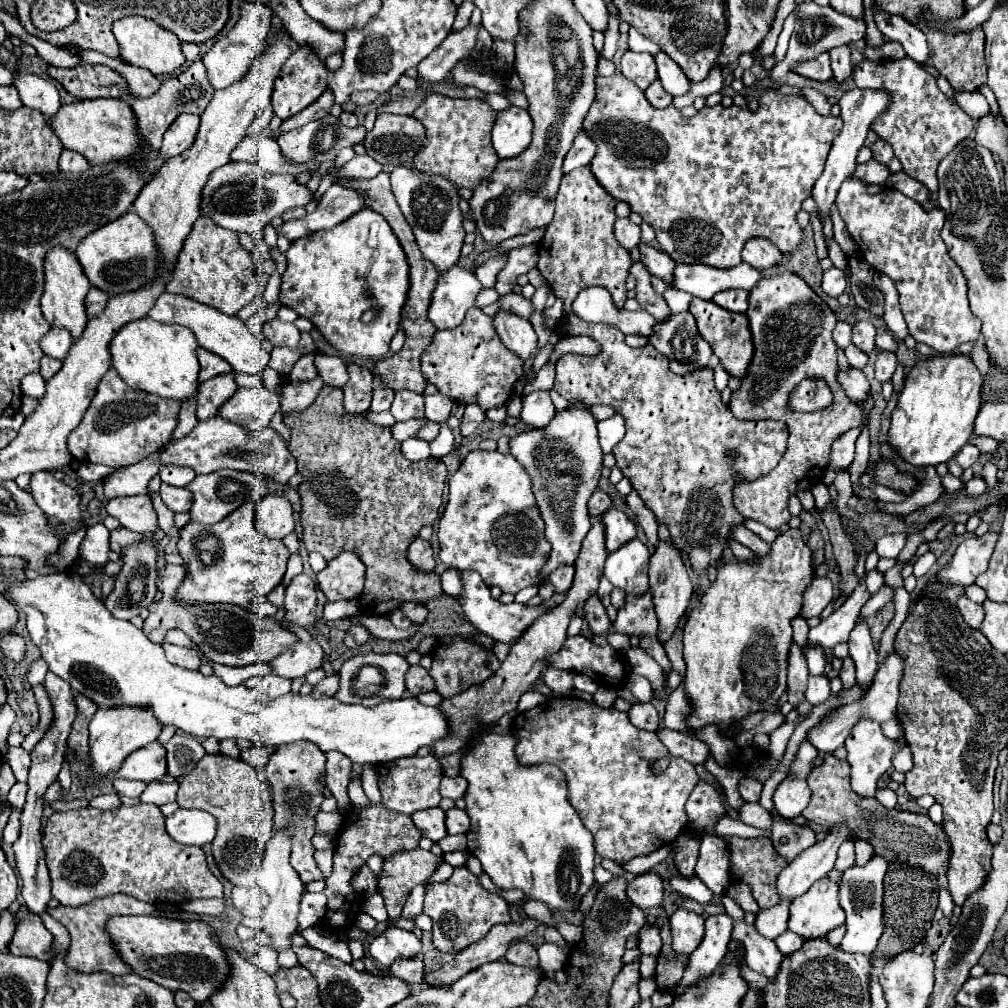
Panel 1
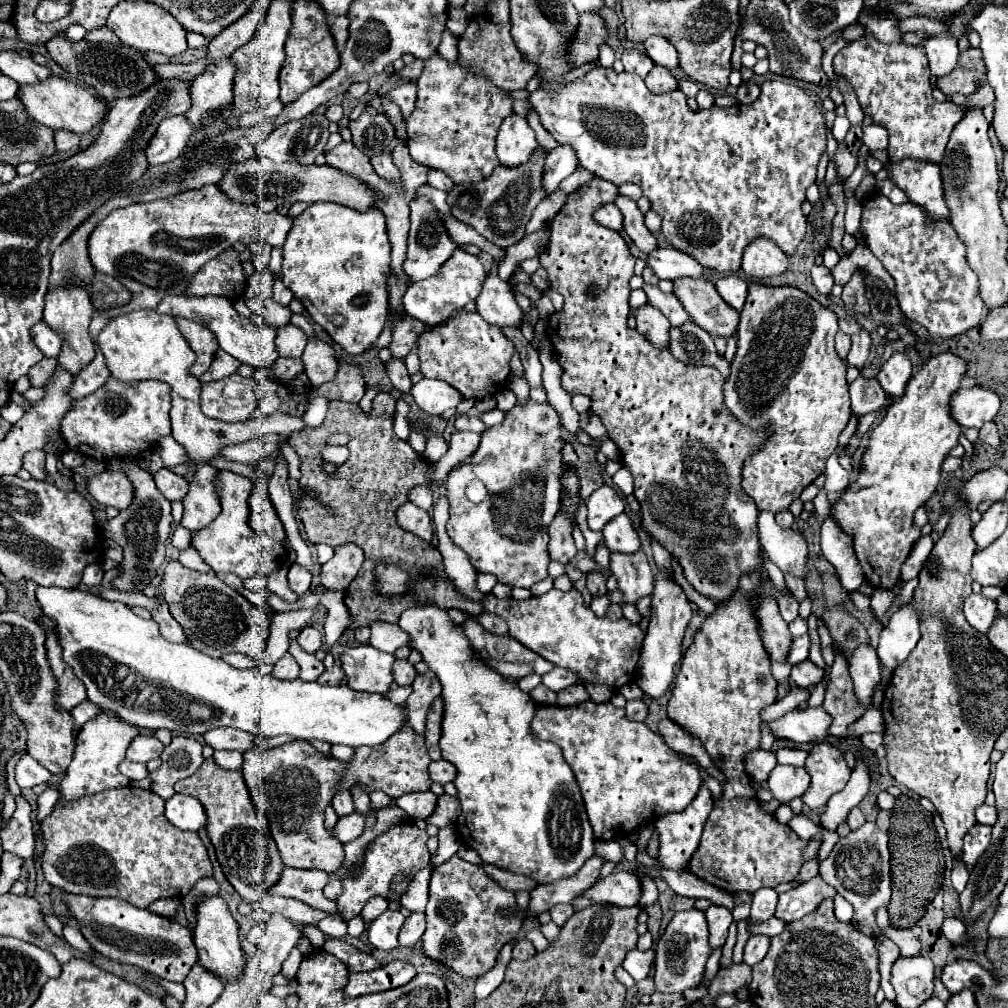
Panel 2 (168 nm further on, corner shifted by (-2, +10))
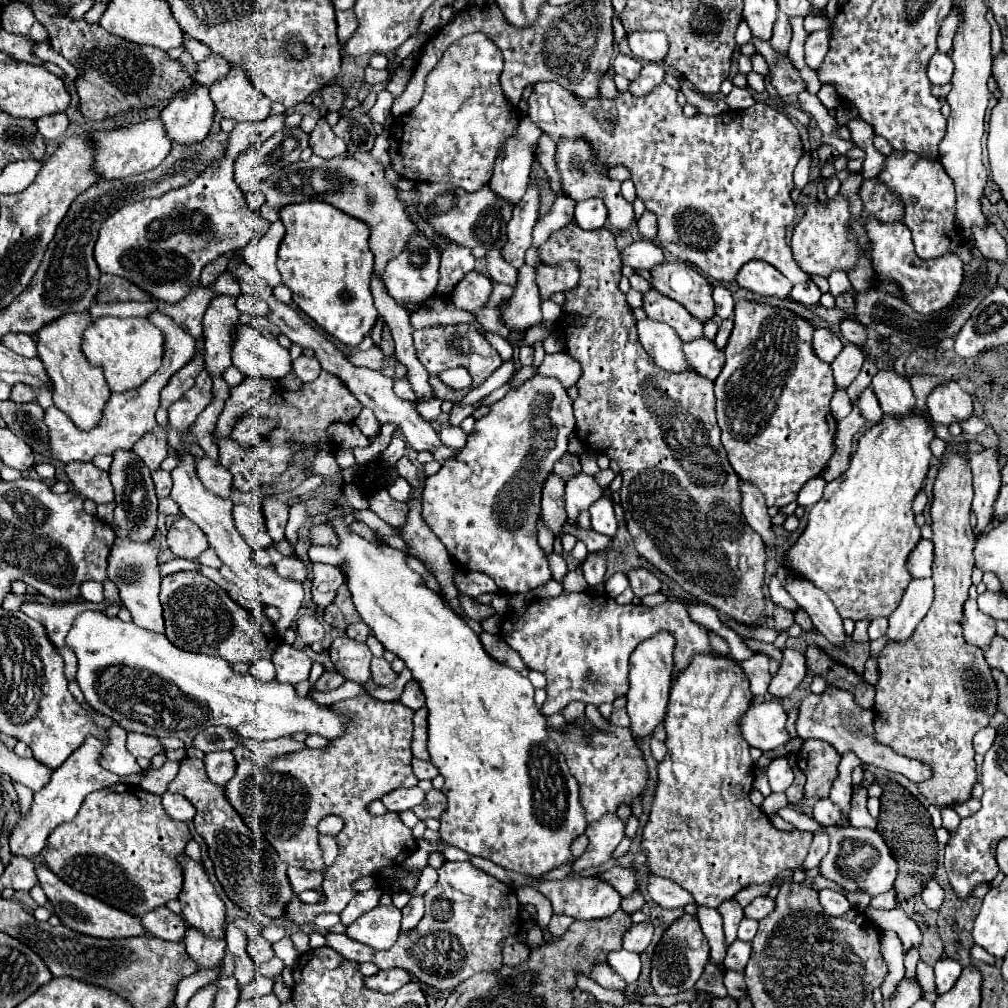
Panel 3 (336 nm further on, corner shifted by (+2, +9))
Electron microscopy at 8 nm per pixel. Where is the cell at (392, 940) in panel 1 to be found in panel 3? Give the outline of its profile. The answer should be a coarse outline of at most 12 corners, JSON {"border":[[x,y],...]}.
{"border":[[378,905],[344,935],[376,949],[398,939],[400,909]]}

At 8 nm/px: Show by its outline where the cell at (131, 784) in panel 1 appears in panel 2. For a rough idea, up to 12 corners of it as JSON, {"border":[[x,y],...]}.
{"border":[[130,760],[118,766],[132,782],[148,776],[144,764]]}

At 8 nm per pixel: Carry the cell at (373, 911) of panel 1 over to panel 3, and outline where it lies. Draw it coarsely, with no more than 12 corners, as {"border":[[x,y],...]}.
{"border":[[382,891],[356,893],[340,913],[340,923],[354,923],[364,911],[378,905]]}

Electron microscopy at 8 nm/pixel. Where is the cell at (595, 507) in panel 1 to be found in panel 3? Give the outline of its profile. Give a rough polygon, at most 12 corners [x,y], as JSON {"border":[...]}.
{"border":[[566,453],[554,467],[564,481],[582,471],[576,455]]}

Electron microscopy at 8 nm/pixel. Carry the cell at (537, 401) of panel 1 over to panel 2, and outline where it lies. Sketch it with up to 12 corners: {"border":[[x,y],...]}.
{"border":[[516,328],[506,336],[514,342],[530,388],[544,390],[538,348]]}

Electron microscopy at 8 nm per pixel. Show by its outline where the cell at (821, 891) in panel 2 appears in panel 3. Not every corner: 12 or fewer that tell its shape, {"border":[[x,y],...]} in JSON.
{"border":[[756,897],[744,915],[748,919],[762,919],[774,911],[774,901]]}

